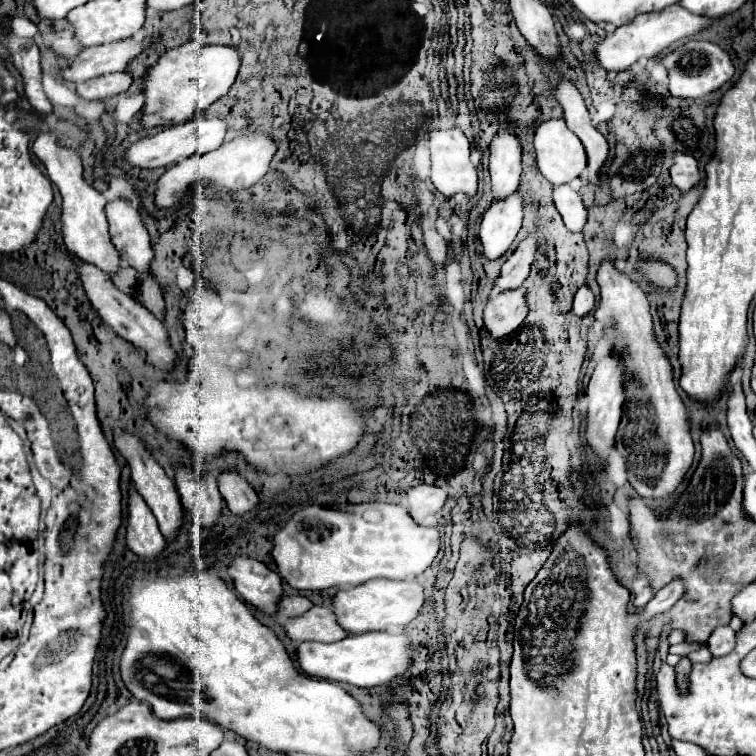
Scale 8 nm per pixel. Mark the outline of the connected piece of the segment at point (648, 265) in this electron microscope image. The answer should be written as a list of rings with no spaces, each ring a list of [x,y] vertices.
[[[641,262],[639,270],[647,276],[647,280],[655,286],[675,286],[675,270],[671,266],[667,266],[665,262]]]

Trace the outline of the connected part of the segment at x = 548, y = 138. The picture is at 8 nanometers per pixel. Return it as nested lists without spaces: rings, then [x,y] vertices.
[[[547,120],[535,128],[535,152],[541,174],[555,186],[571,182],[587,168],[585,148],[581,140],[565,126],[565,120]]]

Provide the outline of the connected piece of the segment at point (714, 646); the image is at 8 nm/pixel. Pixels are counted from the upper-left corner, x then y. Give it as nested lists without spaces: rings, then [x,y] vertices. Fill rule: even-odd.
[[[719,626],[719,628],[715,628],[715,632],[707,640],[707,644],[709,644],[709,652],[715,658],[727,656],[735,648],[735,632],[729,626]]]

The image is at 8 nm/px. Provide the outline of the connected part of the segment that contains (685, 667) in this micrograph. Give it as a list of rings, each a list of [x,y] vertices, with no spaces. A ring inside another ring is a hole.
[[[682,657],[681,662],[675,666],[675,676],[677,676],[677,688],[683,694],[687,694],[689,688],[689,674],[691,674],[691,662],[688,657]]]

